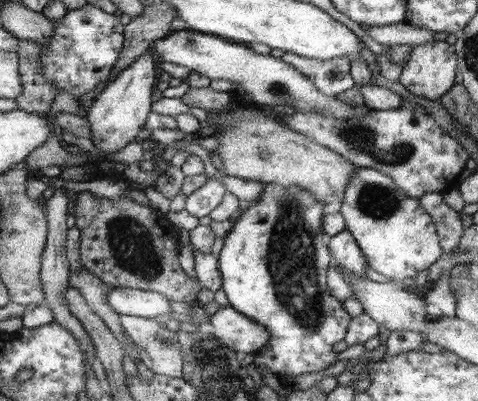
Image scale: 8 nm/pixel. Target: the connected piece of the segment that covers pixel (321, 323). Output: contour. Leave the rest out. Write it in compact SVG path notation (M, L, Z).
M264 183L264 191L262 191L260 199L254 201L254 203L248 205L245 209L242 209L242 213L238 215L238 219L234 221L234 225L231 226L231 229L223 238L221 252L217 256L222 280L221 290L223 290L228 297L228 305L270 331L270 340L267 346L264 346L260 351L255 353L254 364L256 365L257 371L260 372L259 366L264 365L269 371L272 371L272 373L278 376L280 381L290 385L296 377L304 373L324 371L324 369L328 369L330 365L336 364L338 352L334 349L334 344L340 342L340 340L344 340L346 330L348 330L348 322L350 322L350 314L344 310L342 302L340 302L339 298L333 296L327 285L327 269L332 266L334 258L331 257L331 248L326 246L326 242L324 242L324 236L326 236L323 232L324 205L324 203L316 201L316 197L314 197L308 189L302 189L302 187L298 185L284 187L284 185L276 183Z

